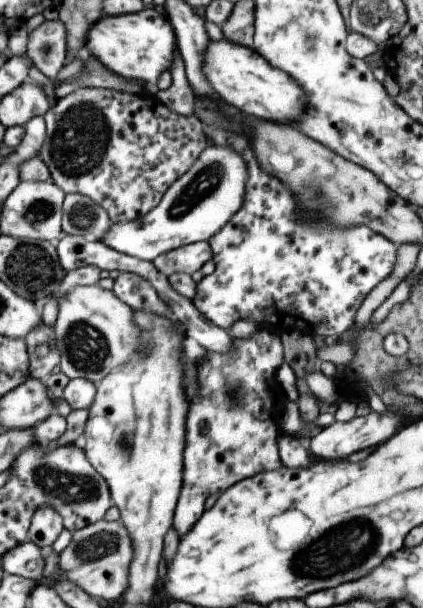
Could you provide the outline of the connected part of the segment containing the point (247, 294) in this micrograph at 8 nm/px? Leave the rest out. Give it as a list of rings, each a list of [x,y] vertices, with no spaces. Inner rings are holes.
[[[209,126],[207,143],[231,146],[233,152],[241,154],[247,166],[247,180],[241,208],[208,240],[214,269],[196,284],[191,304],[203,318],[226,331],[233,322],[249,318],[257,324],[258,330],[278,337],[283,332],[298,330],[311,337],[342,338],[346,330],[358,321],[355,312],[363,298],[393,270],[397,247],[367,226],[311,226],[309,222],[297,218],[291,190],[283,182],[273,178],[273,175],[261,170],[245,134],[231,132],[229,128]]]

